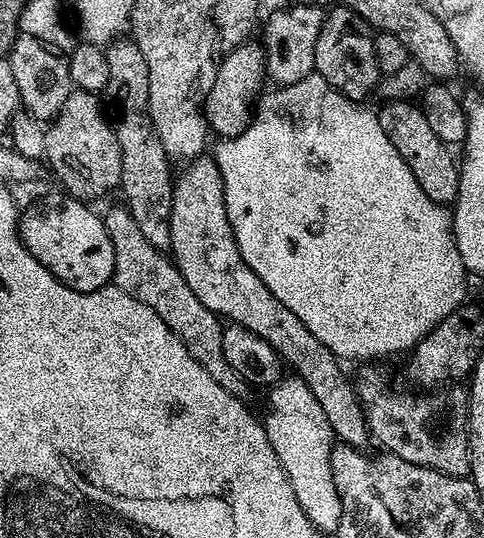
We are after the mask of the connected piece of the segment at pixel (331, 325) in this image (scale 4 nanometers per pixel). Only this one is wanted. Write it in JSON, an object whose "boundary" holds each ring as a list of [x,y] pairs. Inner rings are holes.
{"boundary":[[[316,72],[299,79],[299,83],[282,85],[274,90],[274,93],[266,92],[256,102],[249,126],[238,137],[226,137],[216,142],[215,160],[223,179],[227,215],[243,259],[251,267],[251,271],[255,271],[255,275],[263,279],[275,299],[295,311],[295,315],[303,319],[307,331],[311,331],[311,335],[315,335],[315,339],[319,339],[319,343],[329,348],[338,359],[346,362],[369,361],[372,357],[385,357],[388,353],[401,353],[404,349],[412,350],[463,301],[463,266],[457,245],[453,241],[450,214],[442,206],[435,204],[427,191],[423,191],[423,187],[419,187],[411,167],[407,167],[403,155],[399,155],[391,139],[387,139],[374,110],[364,109],[364,104],[345,97]]]}

